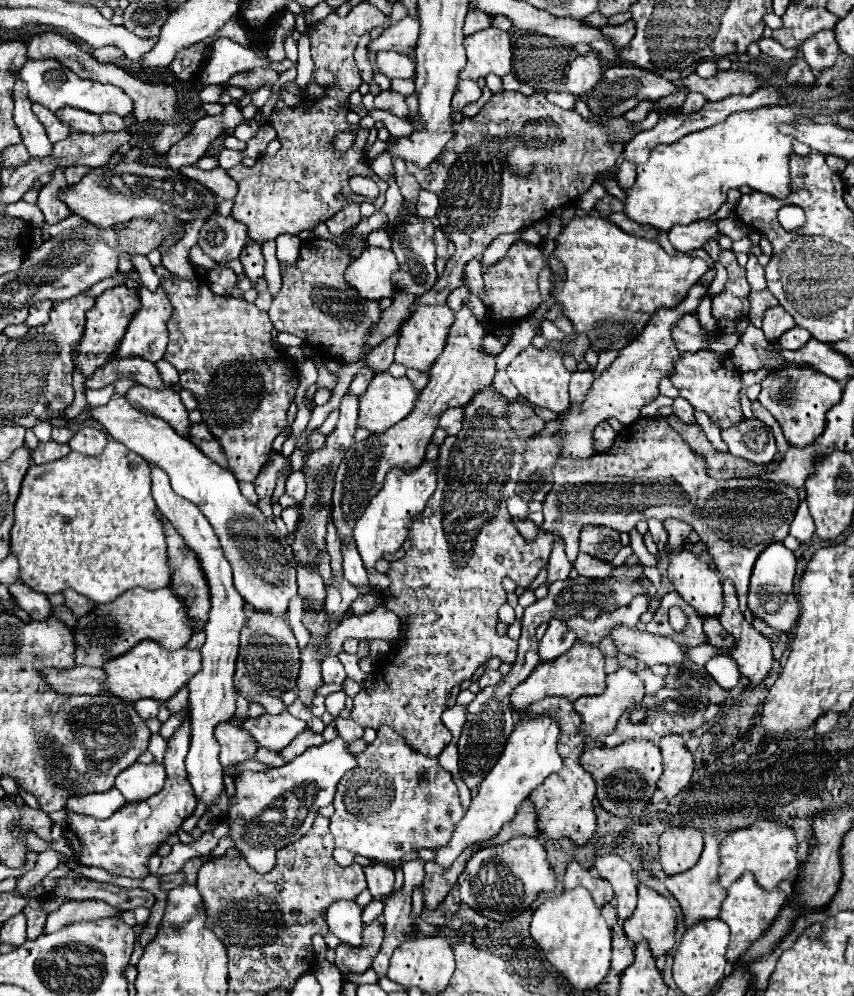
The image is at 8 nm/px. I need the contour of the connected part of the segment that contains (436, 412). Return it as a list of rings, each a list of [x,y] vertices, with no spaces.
[[[462,285],[446,301],[446,305],[456,311],[456,321],[448,333],[448,341],[442,355],[436,359],[436,363],[430,369],[430,381],[420,391],[416,409],[406,419],[390,427],[388,431],[374,433],[366,441],[354,443],[352,449],[346,453],[346,459],[340,463],[340,469],[336,473],[334,501],[332,501],[332,521],[344,545],[352,541],[354,525],[360,519],[362,511],[366,509],[366,503],[370,503],[374,491],[382,489],[386,473],[392,467],[402,467],[410,471],[424,461],[426,447],[432,441],[442,411],[450,407],[464,407],[478,389],[492,383],[492,377],[496,373],[496,355],[486,353],[482,349],[486,329],[476,319],[472,309],[466,305],[468,297],[470,297],[470,289]]]

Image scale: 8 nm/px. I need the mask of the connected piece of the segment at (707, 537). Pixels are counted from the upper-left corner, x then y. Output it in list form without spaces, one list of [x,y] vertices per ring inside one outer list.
[[[640,417],[636,423],[618,433],[610,451],[596,453],[588,459],[562,457],[556,463],[554,483],[544,499],[544,525],[548,531],[554,531],[564,539],[568,561],[574,563],[578,531],[570,533],[570,513],[606,513],[606,525],[620,533],[630,533],[638,521],[648,519],[682,519],[684,523],[692,523],[692,529],[700,535],[702,543],[708,545],[708,553],[714,559],[720,575],[724,579],[732,579],[740,599],[740,611],[746,611],[748,583],[754,561],[770,543],[784,541],[788,537],[788,527],[800,501],[800,489],[786,487],[784,483],[768,483],[760,477],[728,481],[712,479],[706,475],[706,459],[690,449],[690,445],[668,425],[666,417]]]

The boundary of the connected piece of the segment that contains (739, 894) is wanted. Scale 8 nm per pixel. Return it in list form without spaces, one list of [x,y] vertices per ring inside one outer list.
[[[744,873],[730,889],[728,889],[728,897],[722,903],[722,911],[720,911],[720,919],[730,927],[732,935],[730,935],[730,945],[726,951],[726,959],[730,963],[736,963],[740,959],[740,955],[744,955],[744,951],[752,945],[752,941],[756,941],[768,927],[770,923],[778,917],[778,911],[782,909],[782,905],[786,903],[786,895],[782,889],[774,889],[774,891],[762,891],[762,887],[758,887],[758,883],[754,883],[754,875]]]

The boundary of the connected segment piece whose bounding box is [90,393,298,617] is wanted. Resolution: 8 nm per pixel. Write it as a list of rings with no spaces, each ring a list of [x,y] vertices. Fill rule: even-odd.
[[[114,393],[108,405],[92,407],[90,415],[104,427],[104,431],[142,455],[148,463],[162,467],[172,483],[172,489],[194,503],[214,527],[226,559],[232,565],[234,587],[254,611],[270,615],[288,615],[290,601],[298,595],[296,559],[286,537],[268,521],[258,507],[252,507],[240,493],[236,477],[206,457],[190,439],[166,427],[166,421],[134,409],[124,395]]]

